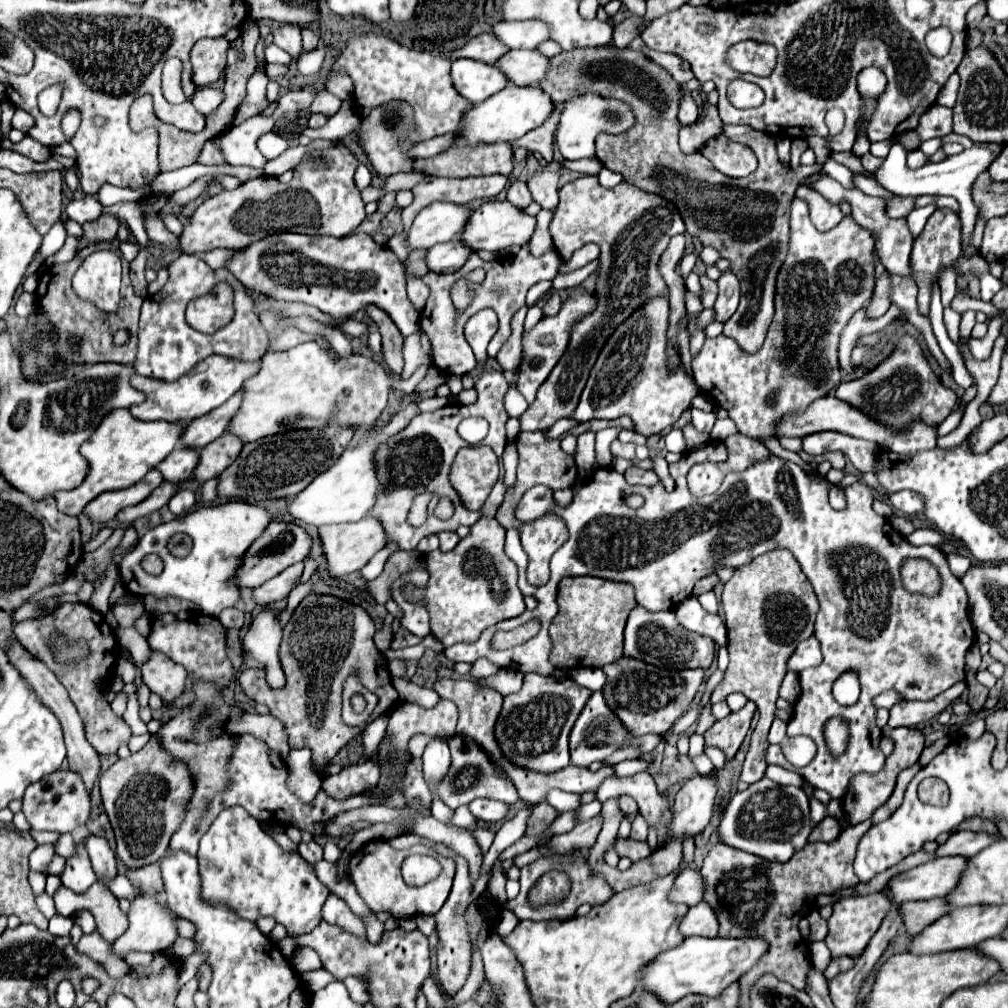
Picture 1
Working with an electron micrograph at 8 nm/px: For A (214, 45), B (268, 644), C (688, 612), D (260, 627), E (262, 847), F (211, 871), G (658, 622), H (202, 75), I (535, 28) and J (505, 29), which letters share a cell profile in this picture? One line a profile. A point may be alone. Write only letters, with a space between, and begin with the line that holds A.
A H
B D
C
E F
G
I J

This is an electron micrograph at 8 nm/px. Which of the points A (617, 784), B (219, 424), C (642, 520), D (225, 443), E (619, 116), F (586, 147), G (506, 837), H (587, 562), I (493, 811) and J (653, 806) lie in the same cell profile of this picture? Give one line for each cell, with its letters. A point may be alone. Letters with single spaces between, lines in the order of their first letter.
A J
B
C H
D
E F
G
I

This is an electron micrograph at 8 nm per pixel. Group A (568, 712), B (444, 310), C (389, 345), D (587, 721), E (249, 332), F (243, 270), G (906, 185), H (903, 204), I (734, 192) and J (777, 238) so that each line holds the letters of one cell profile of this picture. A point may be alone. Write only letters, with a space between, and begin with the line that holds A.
A
B
C
D
E
F
G
H
I J

